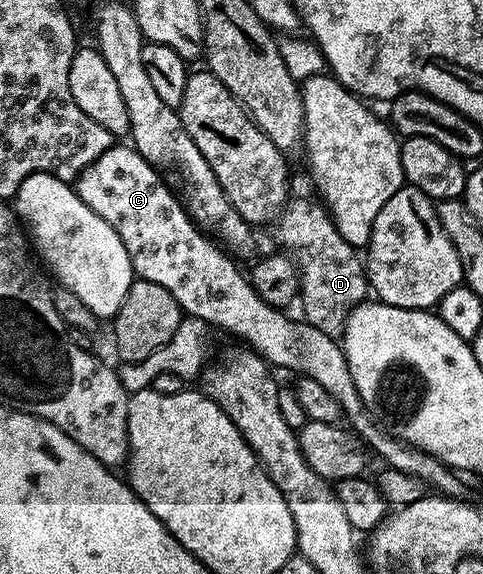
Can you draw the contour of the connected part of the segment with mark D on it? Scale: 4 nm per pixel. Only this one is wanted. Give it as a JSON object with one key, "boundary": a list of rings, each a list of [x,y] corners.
{"boundary":[[[294,200],[283,205],[274,221],[275,240],[283,247],[280,249],[297,257],[297,300],[300,305],[303,303],[302,319],[321,330],[321,334],[329,334],[329,338],[339,340],[349,314],[368,299],[367,269],[357,249],[341,238],[337,226],[331,220],[330,211],[322,203]]]}

